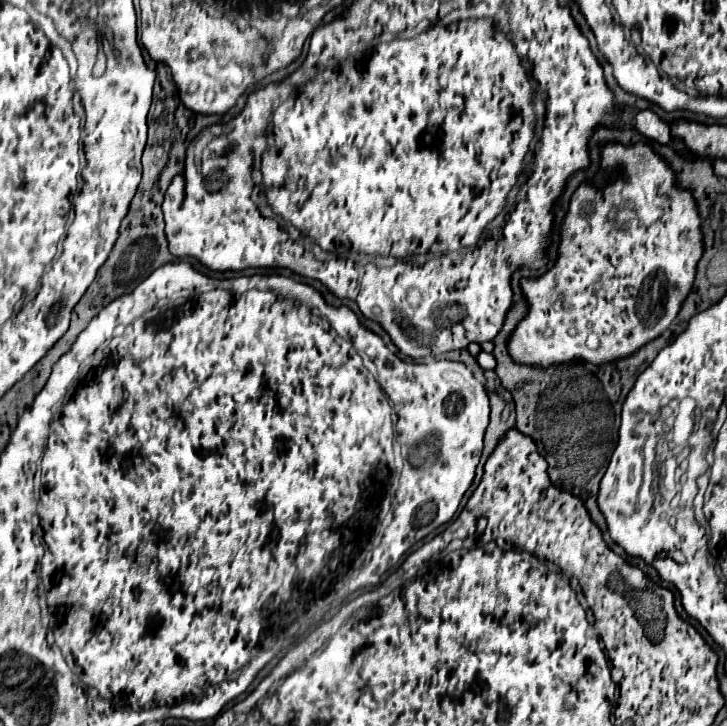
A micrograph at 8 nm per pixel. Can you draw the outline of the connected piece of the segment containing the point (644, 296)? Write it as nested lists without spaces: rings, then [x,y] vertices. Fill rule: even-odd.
[[[620,142],[602,144],[600,166],[616,170],[618,164],[620,176],[612,184],[582,182],[572,194],[560,230],[556,264],[538,278],[520,280],[528,314],[514,328],[512,336],[508,336],[508,354],[518,364],[550,368],[570,360],[586,360],[594,366],[604,366],[612,360],[632,356],[632,352],[638,352],[644,344],[656,340],[656,336],[662,336],[670,328],[690,294],[696,278],[696,266],[704,254],[704,234],[700,228],[702,220],[692,192],[676,188],[676,172],[672,172],[672,168],[668,168],[668,164],[664,164],[664,160],[660,160],[654,148],[646,142],[628,146]],[[612,222],[626,224],[612,228]]]

